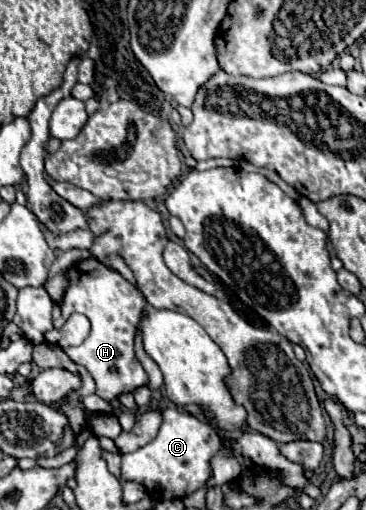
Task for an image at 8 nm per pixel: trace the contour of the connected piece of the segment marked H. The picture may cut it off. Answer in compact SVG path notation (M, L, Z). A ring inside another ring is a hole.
M81 259L67 271L69 285L61 301L61 319L53 321L59 329L73 313L83 313L91 321L91 333L79 347L65 347L65 355L77 365L83 365L97 383L97 395L105 401L113 401L123 393L131 393L141 385L149 383L145 369L133 355L133 331L141 317L141 293L123 275L117 275L111 267L97 259Z

